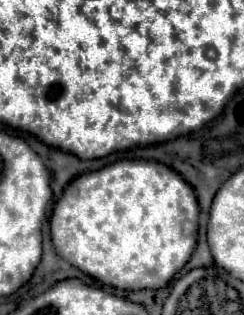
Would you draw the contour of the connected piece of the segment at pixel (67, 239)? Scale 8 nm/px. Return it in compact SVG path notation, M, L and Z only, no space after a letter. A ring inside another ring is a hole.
M124 159L98 171L82 173L66 185L62 197L52 209L50 235L60 257L104 285L132 291L160 289L188 263L192 255L198 235L198 201L180 173L164 163Z

